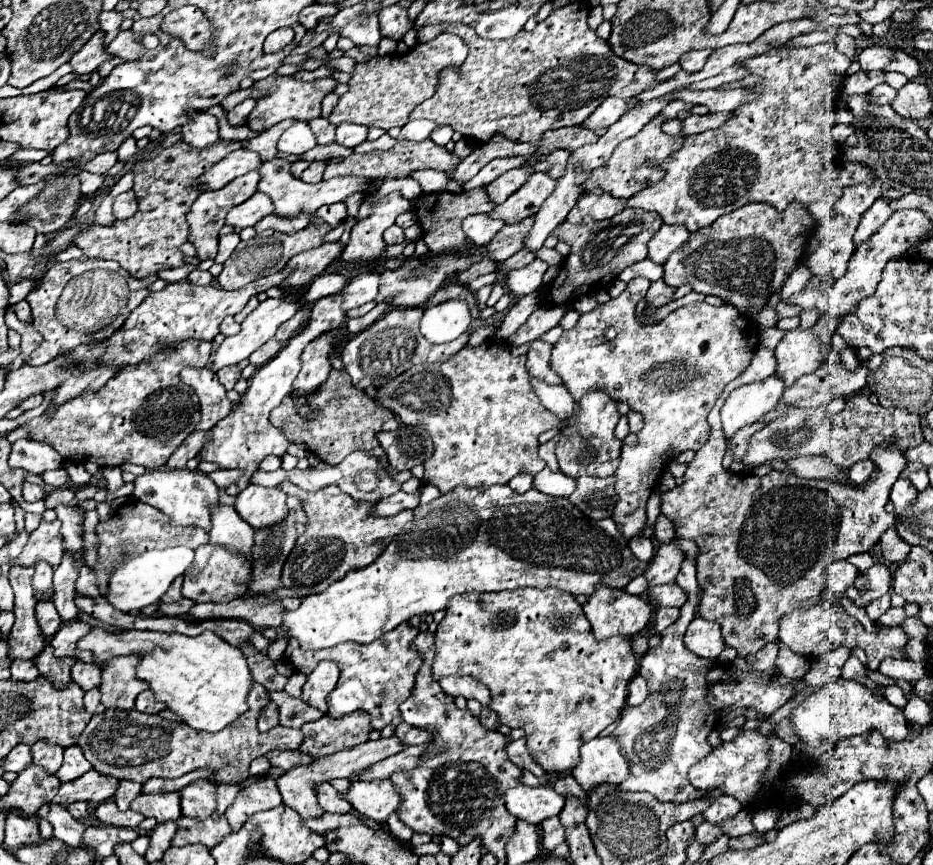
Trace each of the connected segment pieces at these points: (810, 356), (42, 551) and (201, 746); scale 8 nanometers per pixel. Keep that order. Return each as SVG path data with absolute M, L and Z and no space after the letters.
M792 329L776 347L776 371L786 387L794 385L802 375L814 373L822 365L824 357L820 353L818 341L812 335L812 329Z
M42 521L38 529L30 533L30 539L20 553L18 559L10 561L10 565L26 565L32 567L36 561L46 561L52 567L60 565L62 559L62 533L60 533L60 521L46 523Z
M254 683L254 689L248 693L248 711L246 717L238 717L226 729L218 733L194 731L186 723L166 721L160 715L146 715L140 711L118 711L108 709L102 715L94 715L84 733L78 739L78 747L84 757L92 763L98 773L112 775L116 779L130 781L148 781L150 777L182 777L188 771L210 767L216 771L216 783L240 785L248 777L248 765L252 759L266 755L272 749L290 749L298 751L304 737L300 729L274 727L268 733L260 733L256 727L256 717L260 709L268 703L268 693L260 683Z

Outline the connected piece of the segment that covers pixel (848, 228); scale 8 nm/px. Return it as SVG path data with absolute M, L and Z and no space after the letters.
M876 181L874 183L856 183L856 185L850 185L850 187L844 187L844 195L840 197L840 201L836 203L834 207L834 213L832 213L832 223L828 227L828 231L822 235L820 233L820 249L812 255L808 255L808 267L814 275L830 275L834 279L842 277L842 273L846 273L846 265L848 265L848 259L850 255L854 253L856 245L852 241L856 229L858 229L858 223L862 219L862 213L866 213L866 209L882 195L882 183Z

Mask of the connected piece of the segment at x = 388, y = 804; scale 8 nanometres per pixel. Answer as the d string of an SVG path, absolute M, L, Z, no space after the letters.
M390 779L386 781L352 781L348 791L342 795L360 815L384 823L390 813L400 805L400 795L396 793Z

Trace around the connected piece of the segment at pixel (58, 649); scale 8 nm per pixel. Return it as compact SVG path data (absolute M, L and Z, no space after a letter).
M80 619L78 621L72 621L72 623L64 623L58 633L50 639L50 647L54 649L54 655L56 657L74 657L78 661L86 661L86 663L92 663L92 653L90 651L80 651L76 647L78 639L82 635L88 633L88 625L82 623Z

